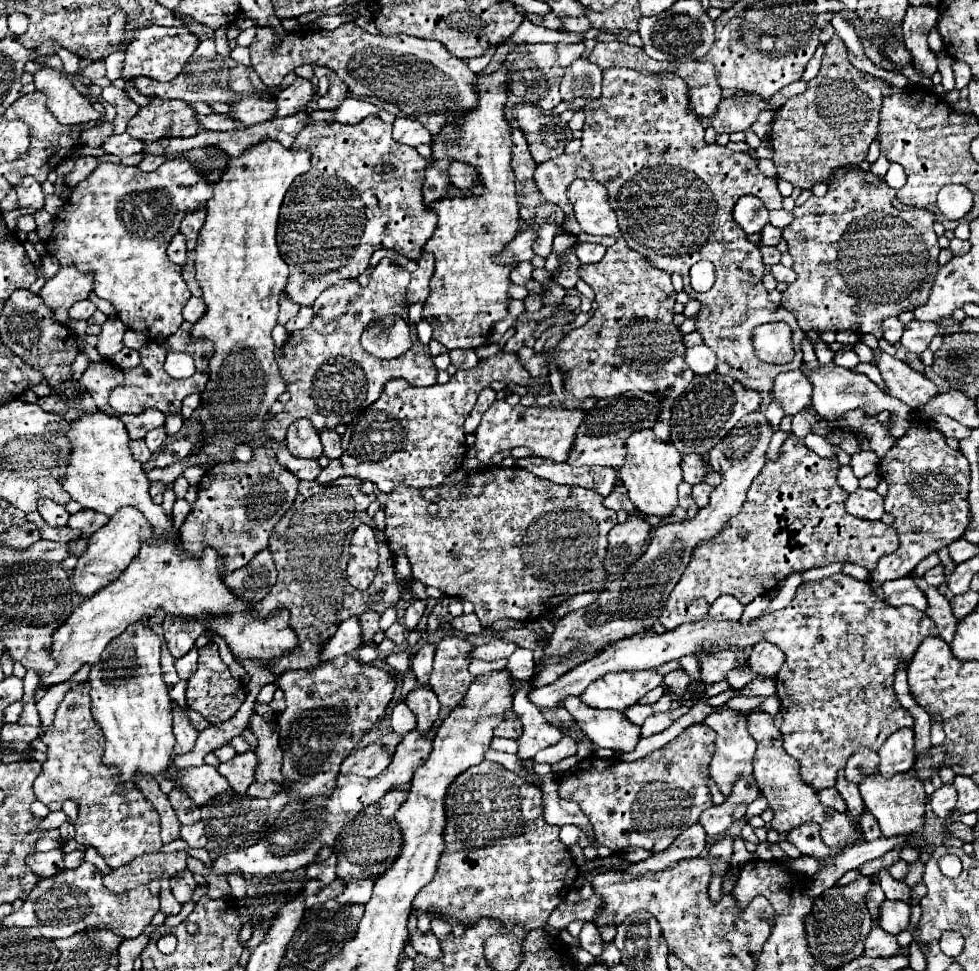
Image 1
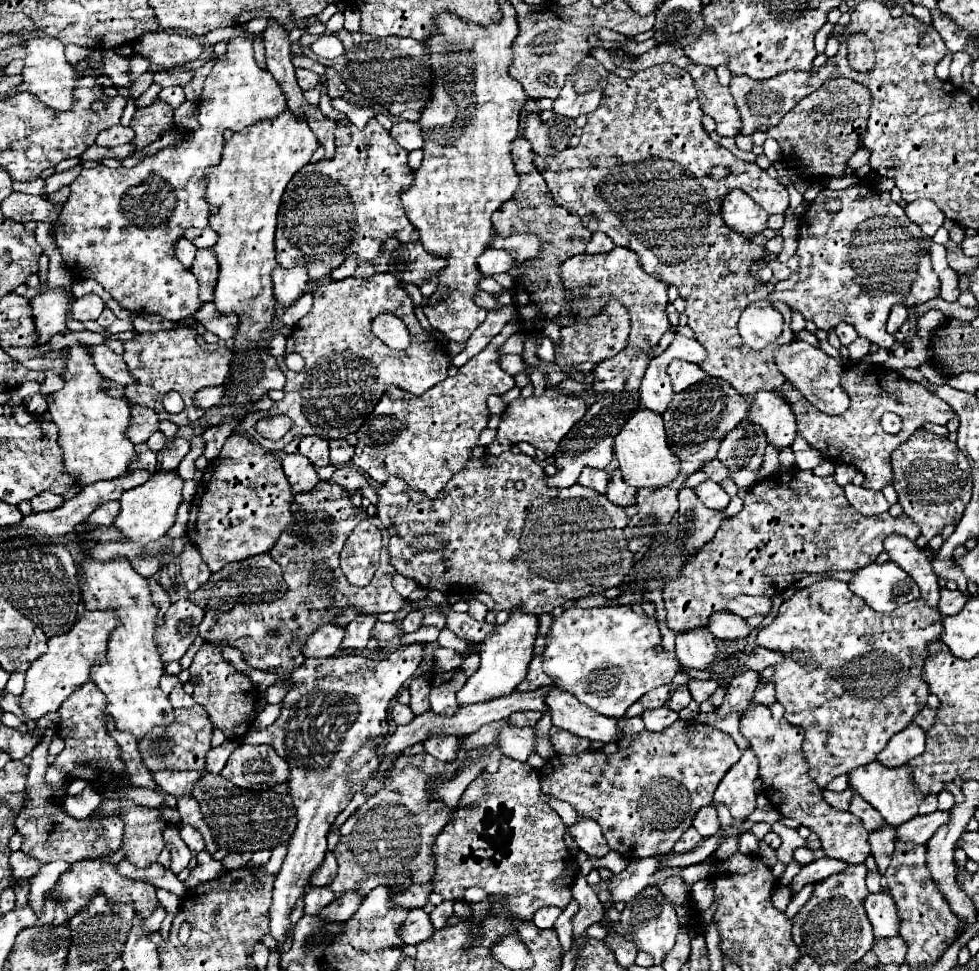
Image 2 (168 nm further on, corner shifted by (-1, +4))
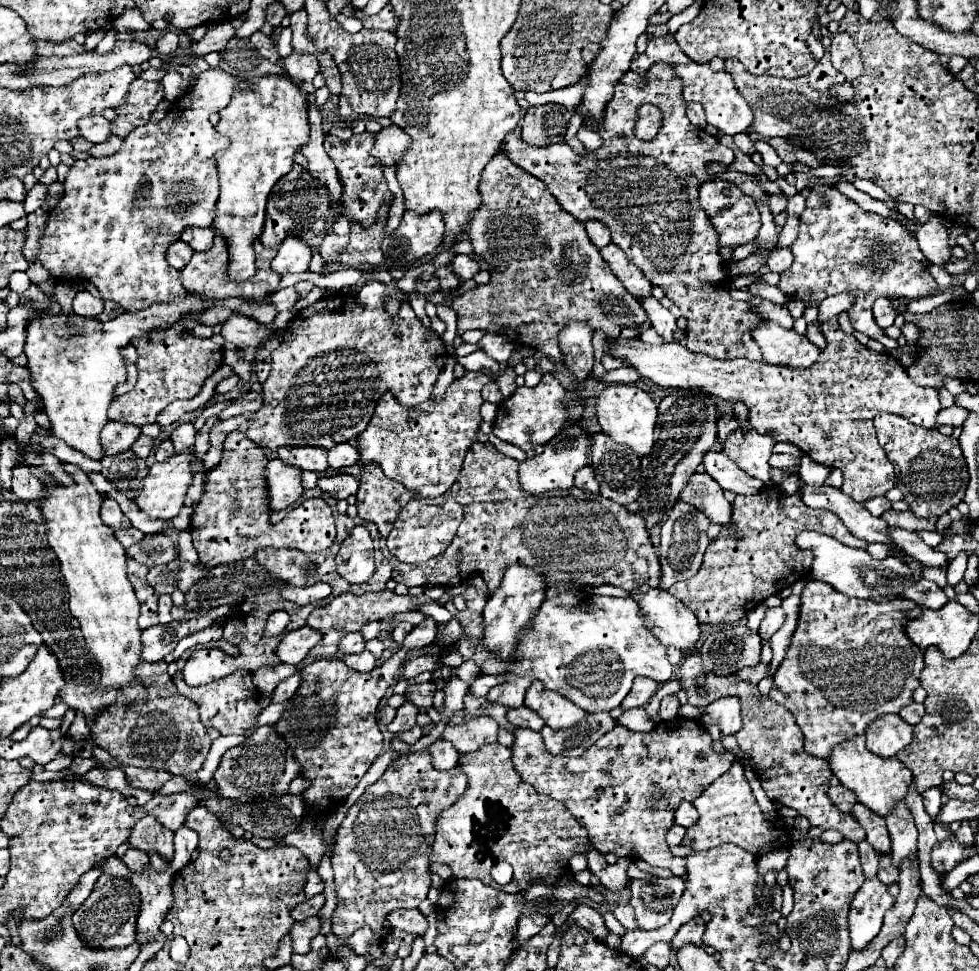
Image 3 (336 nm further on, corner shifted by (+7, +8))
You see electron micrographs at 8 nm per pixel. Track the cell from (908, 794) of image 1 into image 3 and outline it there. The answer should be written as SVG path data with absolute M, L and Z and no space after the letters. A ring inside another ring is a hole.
M861 735L861 739L853 739L853 743L843 743L841 747L837 747L829 759L831 771L837 775L840 784L853 791L857 795L857 801L869 807L871 811L875 811L877 815L885 817L889 815L895 805L899 801L903 801L903 797L907 795L907 789L911 785L911 771L895 757L891 759L883 759L873 755L871 751L867 751L865 747L865 737Z

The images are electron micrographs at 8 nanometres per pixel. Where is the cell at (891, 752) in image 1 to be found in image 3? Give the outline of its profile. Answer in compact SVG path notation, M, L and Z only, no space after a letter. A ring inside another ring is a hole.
M885 715L869 727L867 749L879 757L895 757L913 741L913 725L901 719L901 715Z

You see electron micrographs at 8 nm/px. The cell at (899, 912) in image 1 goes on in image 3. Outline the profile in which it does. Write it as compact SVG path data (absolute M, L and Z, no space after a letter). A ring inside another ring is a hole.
M867 879L857 891L849 909L849 937L853 949L863 949L873 941L883 925L883 915L893 907L895 899L877 879Z

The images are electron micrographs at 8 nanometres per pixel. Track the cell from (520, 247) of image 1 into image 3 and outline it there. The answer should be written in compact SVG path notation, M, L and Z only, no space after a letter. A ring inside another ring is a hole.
M455 255L453 257L453 271L459 279L467 281L471 279L475 273L479 273L479 263L471 257L471 255Z

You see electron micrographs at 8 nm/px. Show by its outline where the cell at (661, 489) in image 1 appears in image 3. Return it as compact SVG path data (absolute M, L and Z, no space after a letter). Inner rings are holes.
M609 385L597 397L597 419L603 433L619 443L631 447L639 457L645 457L653 449L653 429L657 421L657 403L635 385Z

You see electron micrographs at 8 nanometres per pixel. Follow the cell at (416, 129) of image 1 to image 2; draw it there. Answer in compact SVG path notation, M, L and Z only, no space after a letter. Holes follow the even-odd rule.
M411 121L395 123L389 133L407 151L415 151L415 149L423 147L423 137L421 137L421 131L419 131L417 123L411 123Z

